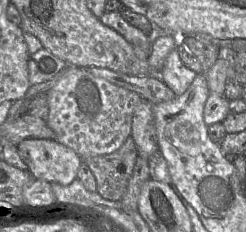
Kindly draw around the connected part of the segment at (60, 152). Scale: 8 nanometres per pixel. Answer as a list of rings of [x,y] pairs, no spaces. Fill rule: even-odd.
[[[25,139],[17,149],[31,176],[50,184],[69,185],[83,162],[72,149],[55,139]]]

